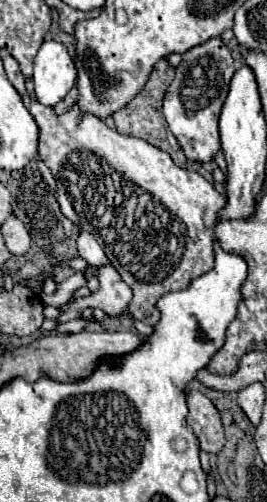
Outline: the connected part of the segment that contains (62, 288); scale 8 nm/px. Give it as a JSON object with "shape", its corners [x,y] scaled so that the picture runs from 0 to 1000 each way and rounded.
{"shape":[[[281,544],[273,552],[213,564],[213,576],[206,576],[199,588],[154,588],[154,596],[161,596],[169,608],[236,608],[236,604],[251,604],[251,600],[273,592],[273,584],[281,584],[296,572],[311,572],[318,564],[326,564],[326,560],[318,560],[318,548],[311,548],[311,544]]]}

